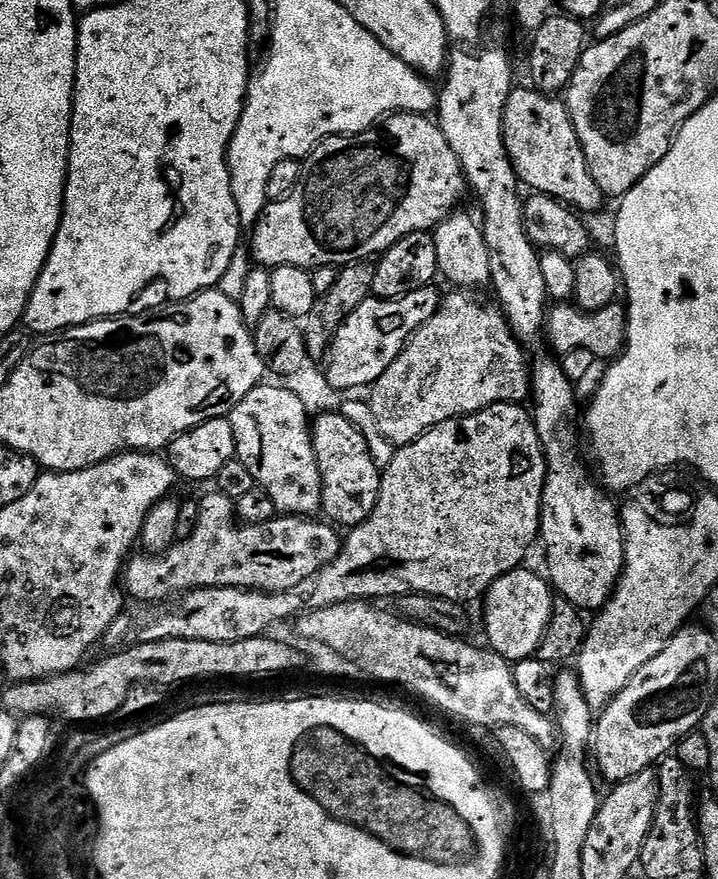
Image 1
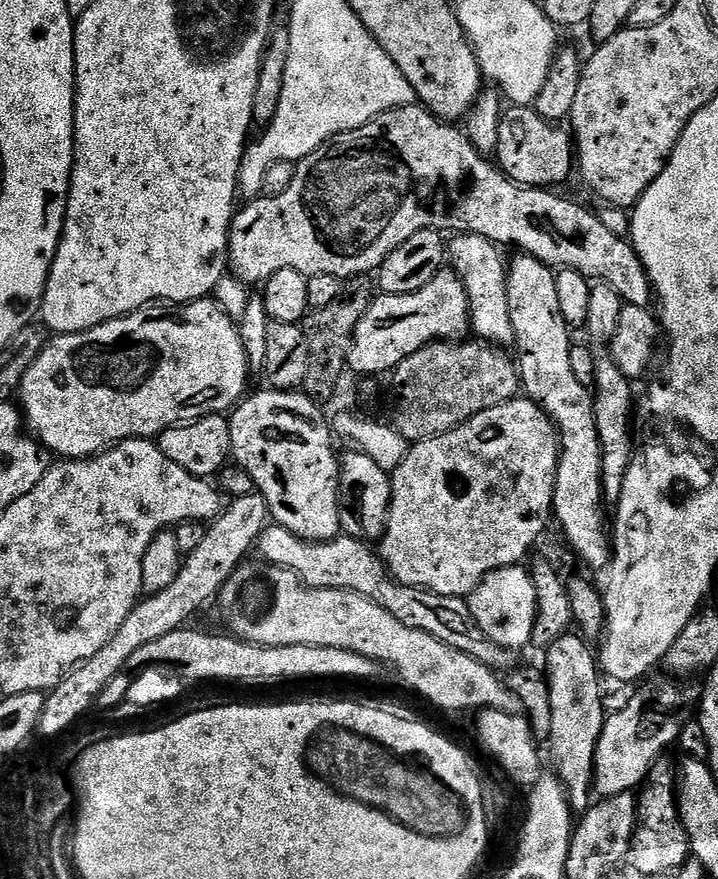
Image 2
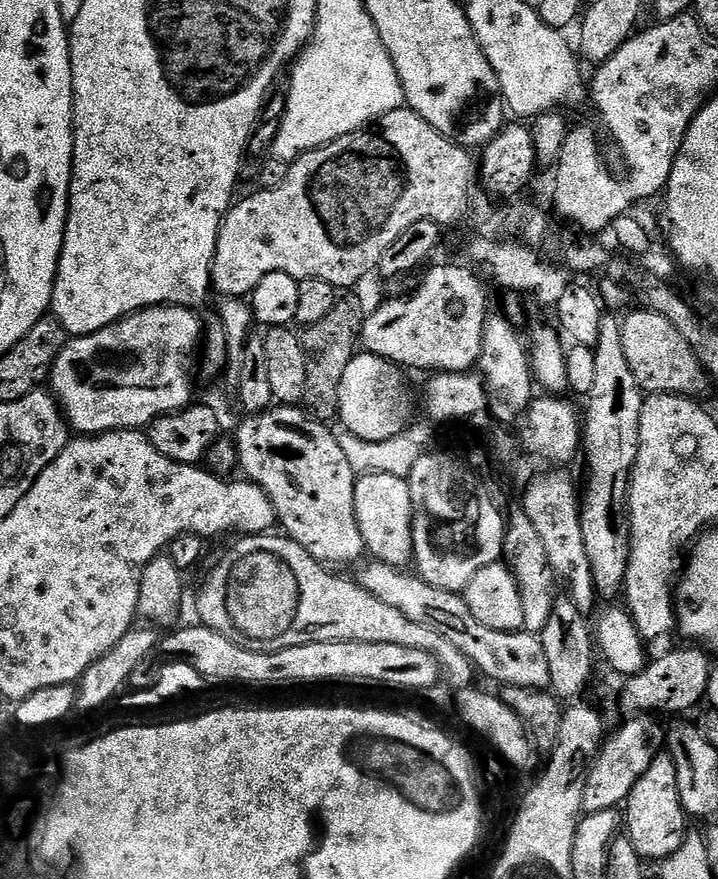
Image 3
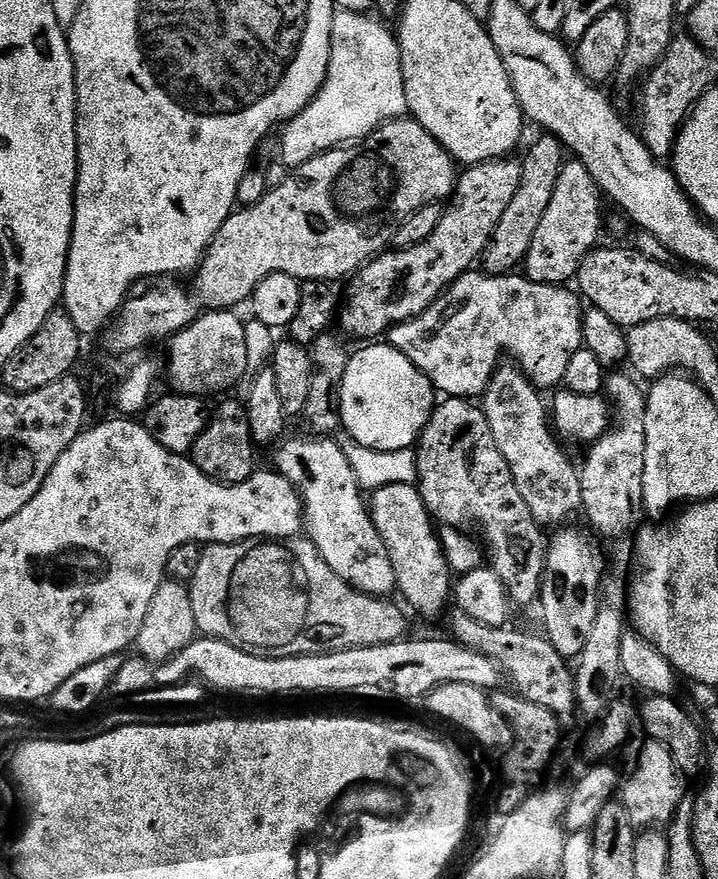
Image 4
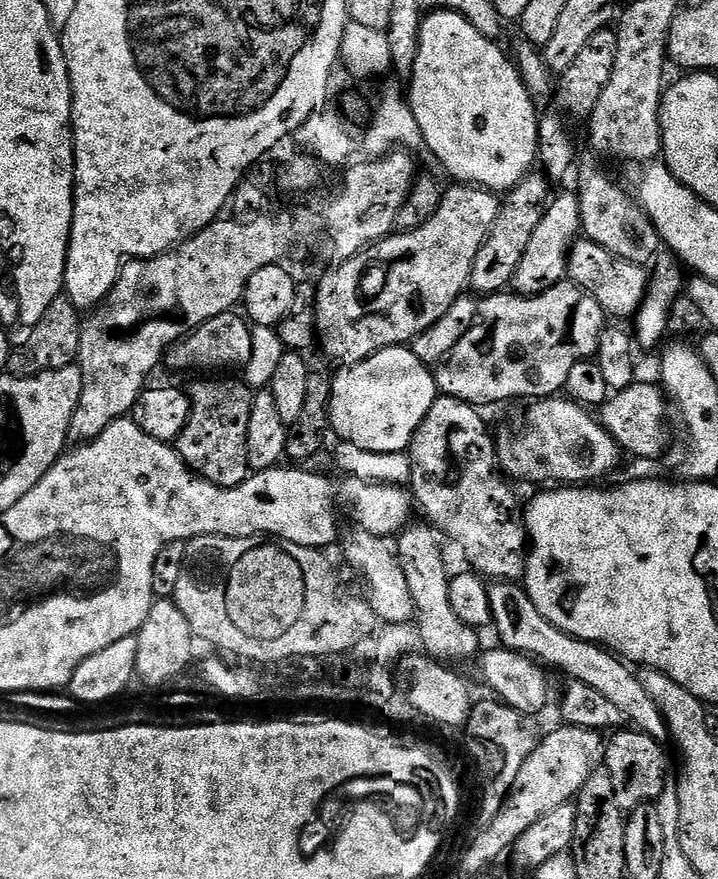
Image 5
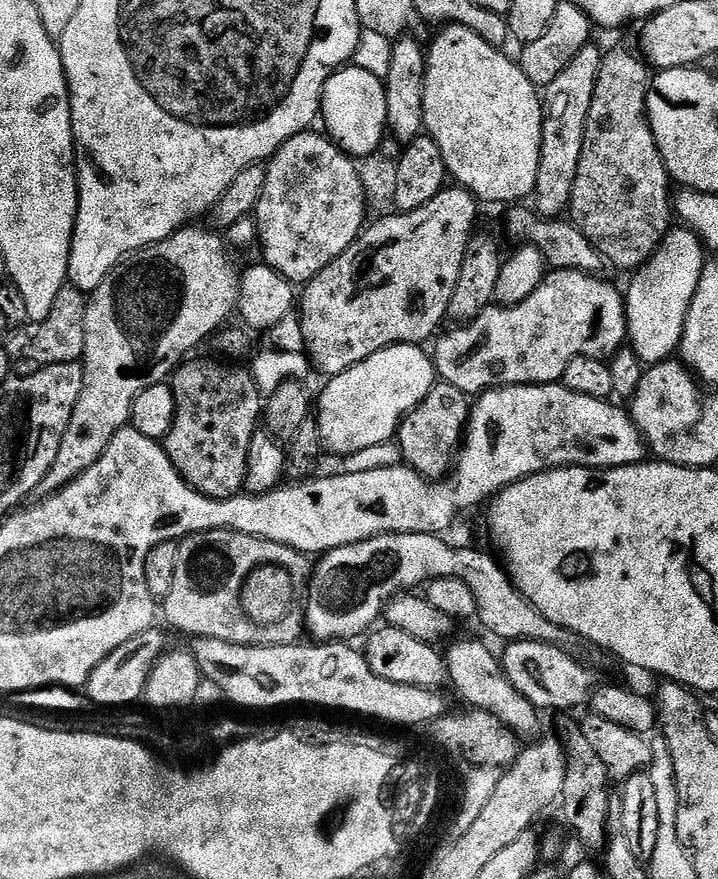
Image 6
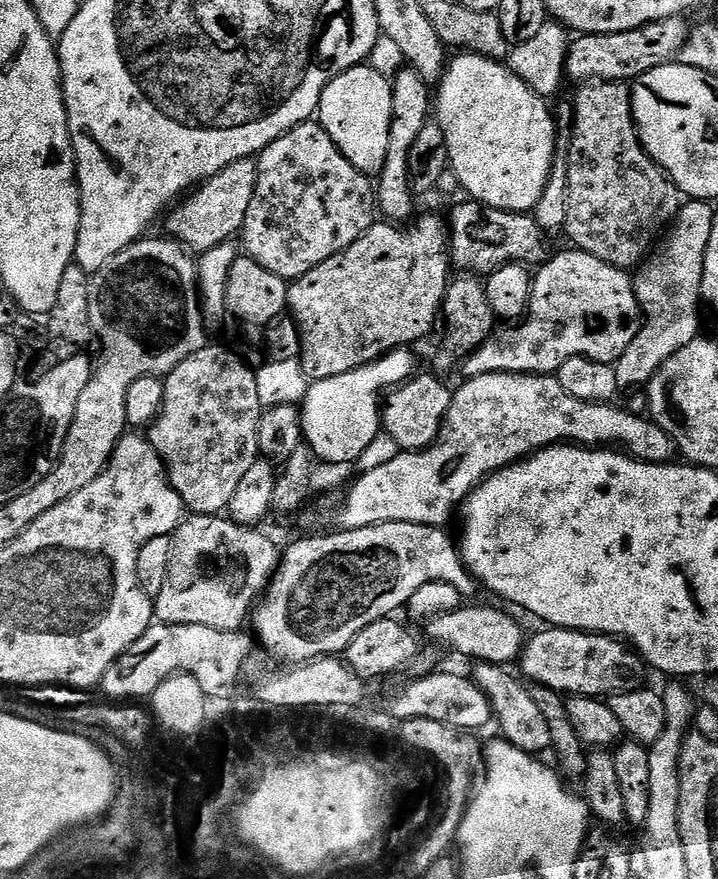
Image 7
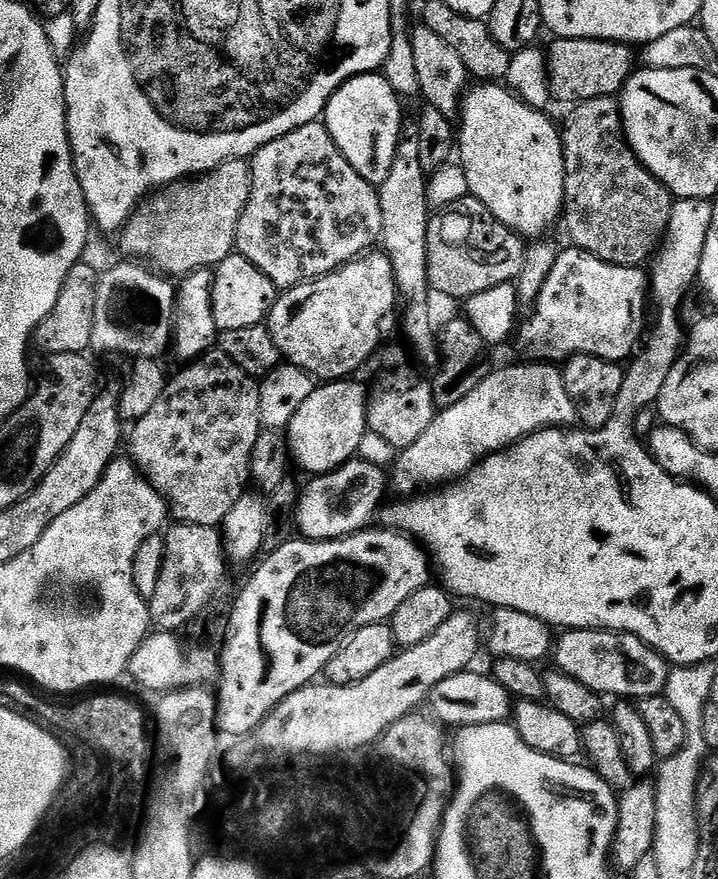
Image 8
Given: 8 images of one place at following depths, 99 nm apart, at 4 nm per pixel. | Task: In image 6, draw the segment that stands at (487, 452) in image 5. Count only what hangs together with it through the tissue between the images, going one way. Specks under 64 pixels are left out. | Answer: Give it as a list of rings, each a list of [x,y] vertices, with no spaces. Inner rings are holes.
[[[437,382],[424,401],[400,423],[398,443],[403,459],[427,480],[436,482],[447,476],[462,447],[469,415],[468,393],[458,390],[458,386]]]

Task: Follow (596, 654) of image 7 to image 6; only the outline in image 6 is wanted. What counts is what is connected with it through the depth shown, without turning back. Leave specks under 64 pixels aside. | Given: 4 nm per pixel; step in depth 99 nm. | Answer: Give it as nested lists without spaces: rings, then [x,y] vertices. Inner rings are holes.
[[[513,640],[502,652],[502,671],[510,686],[522,694],[536,709],[544,708],[576,708],[587,701],[597,683],[596,676],[587,672],[580,664],[575,664],[571,655],[551,644],[539,644],[533,640]]]

